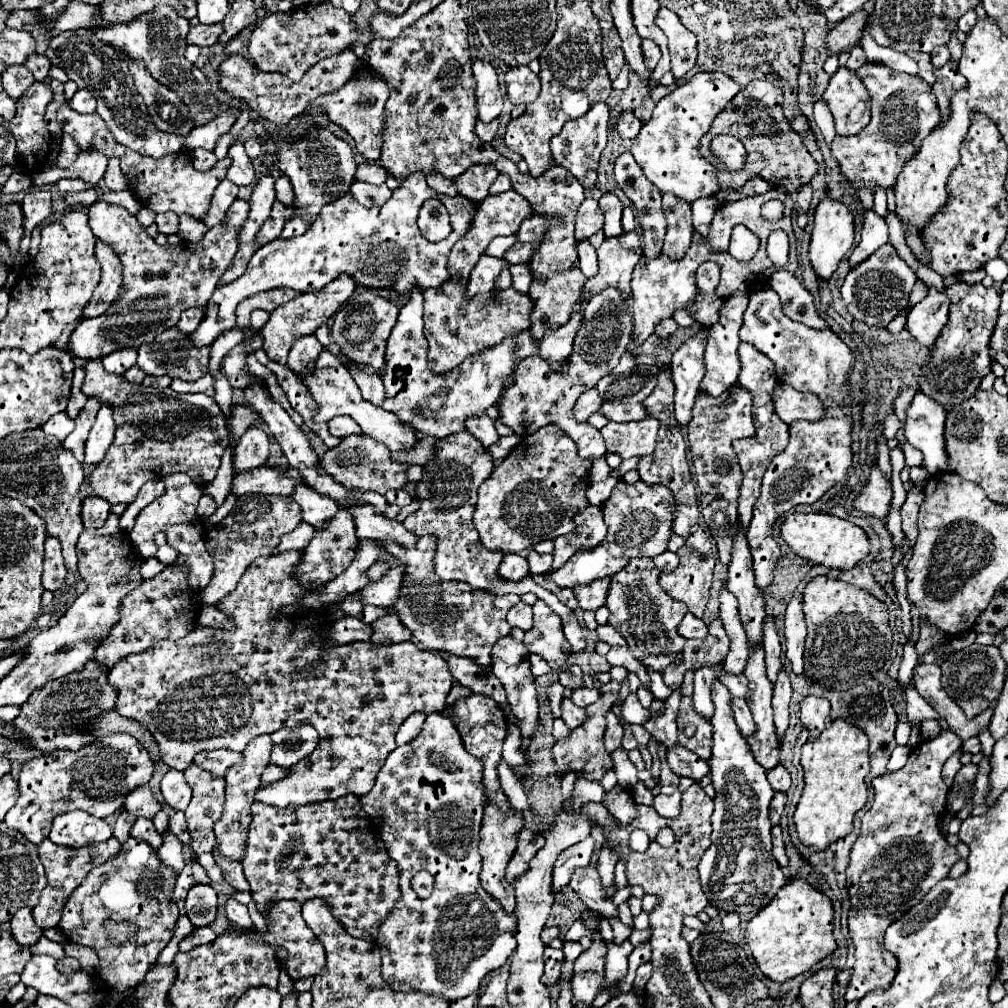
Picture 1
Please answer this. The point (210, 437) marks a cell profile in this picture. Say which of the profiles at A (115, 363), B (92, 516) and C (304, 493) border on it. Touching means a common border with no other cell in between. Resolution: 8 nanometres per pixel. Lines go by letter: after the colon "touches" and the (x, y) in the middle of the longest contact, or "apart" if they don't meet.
A: touches (108, 371)
B: touches (104, 499)
C: apart

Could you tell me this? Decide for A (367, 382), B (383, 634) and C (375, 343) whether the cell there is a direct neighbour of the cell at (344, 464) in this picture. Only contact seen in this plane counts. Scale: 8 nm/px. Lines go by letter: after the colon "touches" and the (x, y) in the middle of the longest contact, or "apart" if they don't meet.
A: apart
B: apart
C: apart

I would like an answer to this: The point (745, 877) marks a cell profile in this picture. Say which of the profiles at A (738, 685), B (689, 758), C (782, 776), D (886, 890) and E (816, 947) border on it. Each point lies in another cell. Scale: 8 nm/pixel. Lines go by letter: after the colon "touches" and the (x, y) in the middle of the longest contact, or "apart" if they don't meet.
A: touches (726, 688)
B: touches (708, 767)
C: touches (768, 782)
D: apart
E: touches (772, 898)

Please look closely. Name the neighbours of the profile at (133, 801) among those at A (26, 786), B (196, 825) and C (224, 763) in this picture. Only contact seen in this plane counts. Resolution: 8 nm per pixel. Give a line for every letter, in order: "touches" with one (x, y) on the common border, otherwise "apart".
A: touches (132, 791)
B: apart
C: apart

